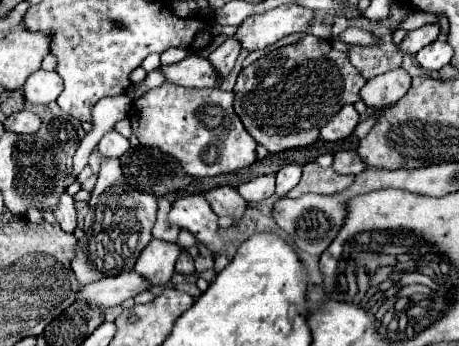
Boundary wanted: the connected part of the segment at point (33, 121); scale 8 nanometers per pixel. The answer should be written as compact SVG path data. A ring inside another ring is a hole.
M19 111L15 115L9 115L5 121L5 129L13 131L13 133L37 133L37 129L41 127L41 117L33 111Z

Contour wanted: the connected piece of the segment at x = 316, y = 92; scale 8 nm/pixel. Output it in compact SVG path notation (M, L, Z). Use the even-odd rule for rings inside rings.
M305 35L301 41L281 47L237 75L235 113L249 135L269 153L307 147L317 141L319 127L343 105L361 101L359 91L367 79L351 65L347 53L333 49L327 41Z

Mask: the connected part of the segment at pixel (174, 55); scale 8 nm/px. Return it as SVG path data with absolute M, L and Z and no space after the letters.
M171 48L161 54L160 63L161 65L171 65L185 59L187 56L187 50Z

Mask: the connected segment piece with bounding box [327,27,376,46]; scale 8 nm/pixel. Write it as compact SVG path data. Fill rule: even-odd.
M347 28L338 38L331 38L327 40L331 44L340 41L346 44L357 44L362 46L374 45L375 38L369 32L357 29Z

